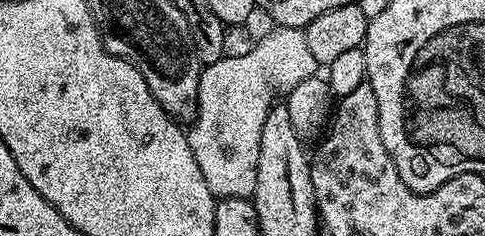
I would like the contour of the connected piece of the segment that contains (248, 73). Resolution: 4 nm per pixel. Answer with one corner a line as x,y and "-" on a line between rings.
276,26
265,38
257,37
256,46
246,56
222,57
201,69
198,108
187,135
190,152
194,152
198,169
217,199
251,199
258,184
262,124
277,101
276,94
287,95
297,82
317,74
318,63
306,44
304,31
294,26

